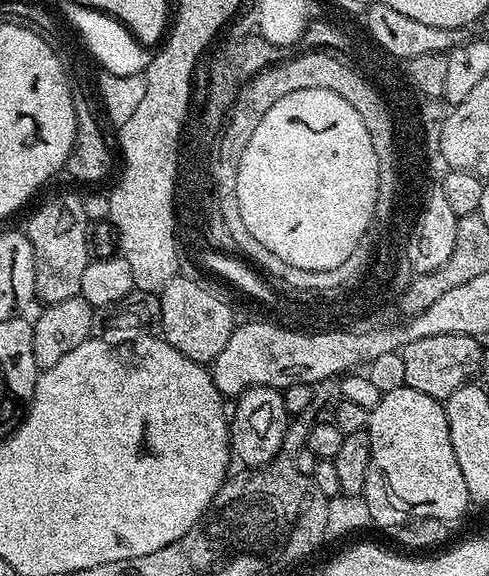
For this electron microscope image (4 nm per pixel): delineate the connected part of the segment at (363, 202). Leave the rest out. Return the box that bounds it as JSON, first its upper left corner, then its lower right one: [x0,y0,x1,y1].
[238,88,379,270]

